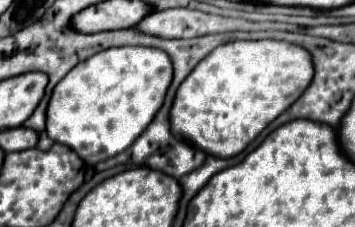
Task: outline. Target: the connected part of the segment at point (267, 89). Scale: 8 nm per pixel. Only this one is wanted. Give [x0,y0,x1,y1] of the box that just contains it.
[171,40,311,158]

